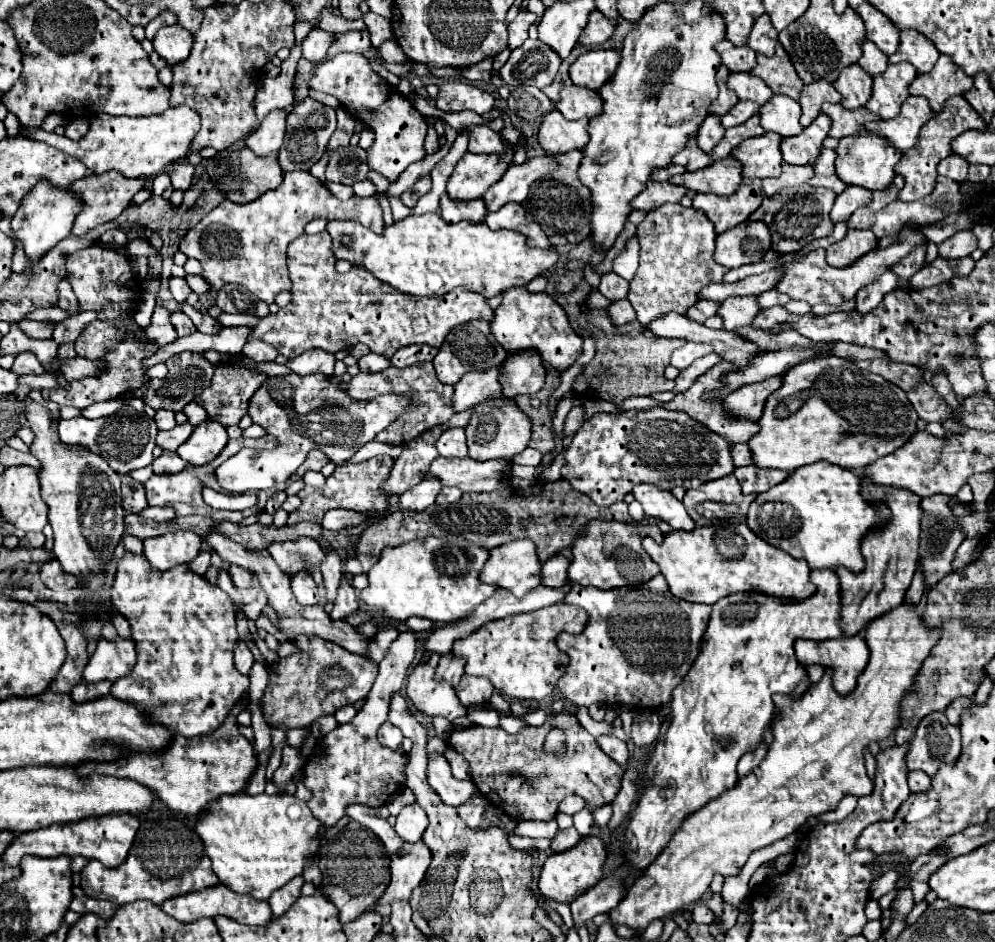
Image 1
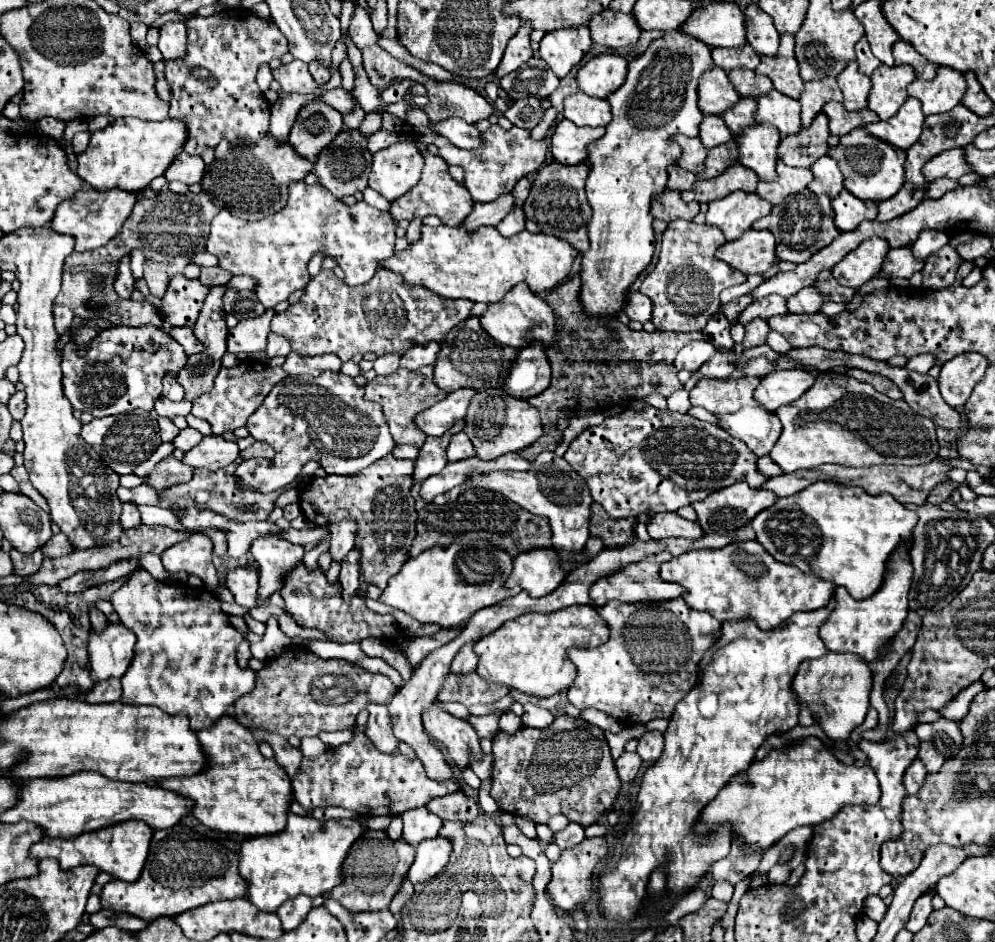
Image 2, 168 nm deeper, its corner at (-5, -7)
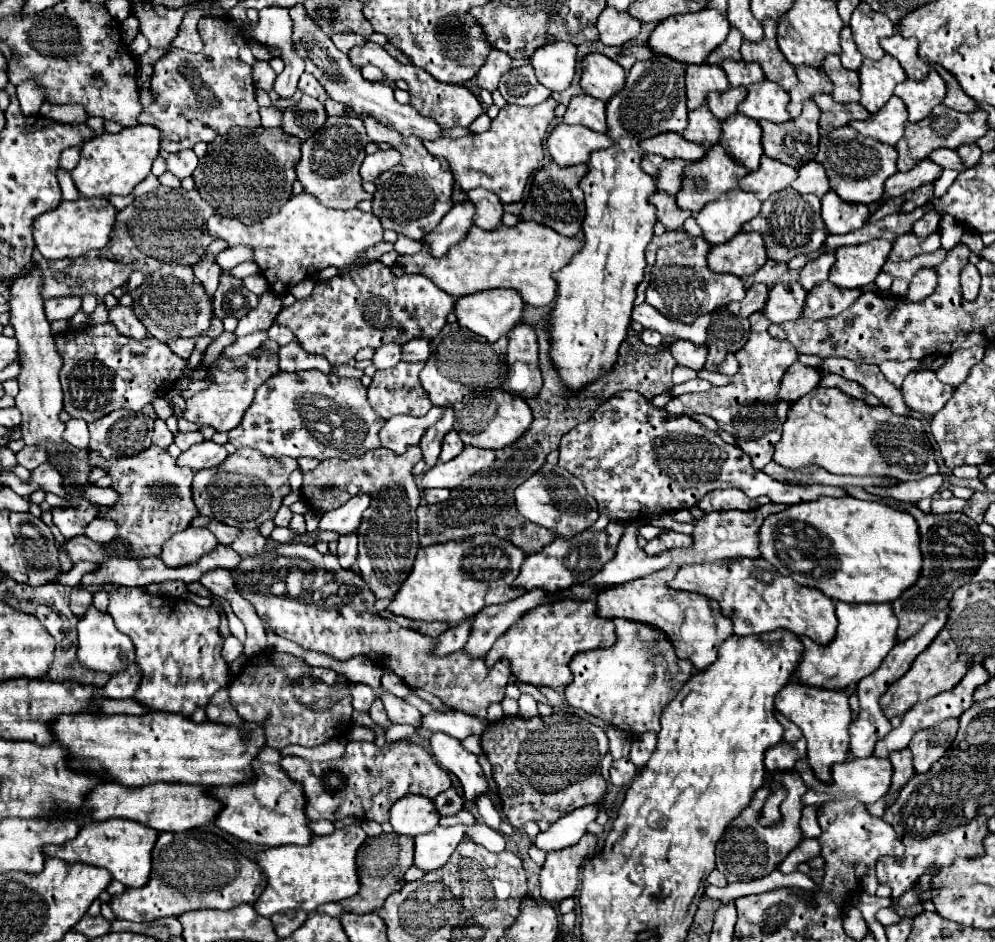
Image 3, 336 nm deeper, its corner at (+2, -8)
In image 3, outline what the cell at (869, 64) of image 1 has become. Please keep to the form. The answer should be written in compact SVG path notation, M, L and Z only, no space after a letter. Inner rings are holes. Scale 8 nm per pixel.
M844 25L842 33L840 33L840 45L842 45L842 53L840 53L840 59L842 59L842 65L846 69L852 69L852 71L858 71L858 67L862 65L862 53L856 49L856 43L852 39L852 31L848 25Z

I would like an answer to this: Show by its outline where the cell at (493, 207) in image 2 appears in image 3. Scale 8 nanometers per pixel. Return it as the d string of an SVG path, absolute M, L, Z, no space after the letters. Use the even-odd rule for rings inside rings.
M470 201L454 205L452 211L448 211L448 215L440 221L440 227L424 235L422 243L428 249L432 249L432 255L436 257L444 255L450 245L456 245L466 237L468 229L472 227L472 217L474 217L474 205Z

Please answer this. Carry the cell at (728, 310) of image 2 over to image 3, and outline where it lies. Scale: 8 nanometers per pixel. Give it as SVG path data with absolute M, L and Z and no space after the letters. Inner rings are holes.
M756 283L748 289L748 295L742 301L734 301L728 305L728 311L740 317L750 317L752 313L758 313L764 309L764 303L768 299L768 287L764 283Z

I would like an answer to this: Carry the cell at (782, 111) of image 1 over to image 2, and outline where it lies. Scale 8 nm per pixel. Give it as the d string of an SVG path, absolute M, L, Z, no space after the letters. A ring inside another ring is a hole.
M771 90L763 94L763 98L757 100L759 108L755 114L755 120L759 124L771 124L775 126L781 136L797 134L801 130L801 106L797 100L787 98L785 94Z

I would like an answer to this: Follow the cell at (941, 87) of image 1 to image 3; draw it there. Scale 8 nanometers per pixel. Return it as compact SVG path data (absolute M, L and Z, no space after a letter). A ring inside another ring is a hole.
M930 69L928 77L922 81L904 79L902 83L898 83L894 95L898 95L904 101L908 109L908 121L920 121L926 115L930 115L930 111L938 103L942 103L946 95L946 83L934 69Z

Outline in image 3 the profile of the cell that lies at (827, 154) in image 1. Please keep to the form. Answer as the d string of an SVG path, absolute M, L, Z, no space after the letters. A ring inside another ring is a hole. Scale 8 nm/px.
M812 161L798 169L798 179L792 183L792 187L800 193L814 193L818 197L824 197L830 189L830 183L828 183L824 167Z

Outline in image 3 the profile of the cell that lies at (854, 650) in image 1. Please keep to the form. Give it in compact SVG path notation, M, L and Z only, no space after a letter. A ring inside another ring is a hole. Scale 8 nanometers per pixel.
M796 681L788 683L778 695L776 695L776 709L786 715L792 723L796 723L808 741L808 765L814 771L814 775L822 783L832 783L832 765L846 761L848 751L848 725L852 721L848 695L844 691L826 691L816 687L806 687Z

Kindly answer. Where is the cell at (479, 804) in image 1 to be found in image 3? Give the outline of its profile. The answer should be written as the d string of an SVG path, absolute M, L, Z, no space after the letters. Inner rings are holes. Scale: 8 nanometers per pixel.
M450 787L450 789L444 791L444 793L440 793L440 795L434 799L434 803L436 803L436 809L438 809L440 815L458 813L458 811L464 807L464 801L462 801L462 797L458 795L458 791L456 791L454 787Z

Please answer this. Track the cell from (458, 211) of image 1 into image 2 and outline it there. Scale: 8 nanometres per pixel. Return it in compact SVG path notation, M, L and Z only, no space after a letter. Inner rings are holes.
M425 152L425 166L423 166L423 174L421 180L415 184L415 188L411 188L403 198L397 198L395 202L391 202L391 216L399 222L399 220L413 220L413 218L423 218L429 214L439 216L445 222L445 216L449 214L449 224L457 224L461 226L461 222L471 214L473 210L473 200L471 194L459 184L455 182L449 172L447 172L447 162L443 162L441 156L433 156L429 152Z

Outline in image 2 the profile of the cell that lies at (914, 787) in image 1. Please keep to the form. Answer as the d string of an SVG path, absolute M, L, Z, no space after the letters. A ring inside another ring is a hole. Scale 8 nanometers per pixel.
M915 760L915 762L907 768L907 772L905 772L905 780L903 780L903 782L905 782L907 792L909 792L909 794L917 794L917 792L923 788L925 776L927 776L925 766L923 766L919 760Z

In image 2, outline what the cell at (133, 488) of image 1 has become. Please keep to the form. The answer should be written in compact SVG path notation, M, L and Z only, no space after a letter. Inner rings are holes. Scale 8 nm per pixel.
M123 504L123 514L121 514L121 524L123 528L133 528L133 526L139 526L141 524L141 514L139 514L139 508L137 504Z

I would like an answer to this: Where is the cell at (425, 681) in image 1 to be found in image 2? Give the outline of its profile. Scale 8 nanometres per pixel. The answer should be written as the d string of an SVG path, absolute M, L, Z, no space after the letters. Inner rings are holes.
M433 702L431 708L423 712L423 726L437 742L449 750L451 760L459 768L469 766L469 752L475 752L477 758L481 758L481 746L475 728L467 720L445 712L441 702Z

